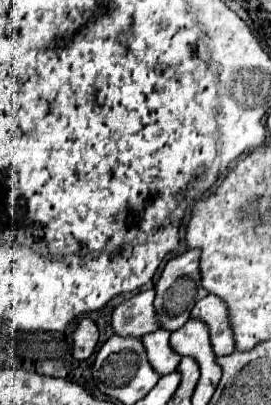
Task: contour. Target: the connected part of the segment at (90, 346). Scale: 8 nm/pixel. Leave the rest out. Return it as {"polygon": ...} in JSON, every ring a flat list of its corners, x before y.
{"polygon":[[81,317,77,319,77,325,73,329,73,349,71,355,75,359,87,359,95,347,97,347,97,339,99,339,99,331,97,325,93,323,93,319,89,317]]}

